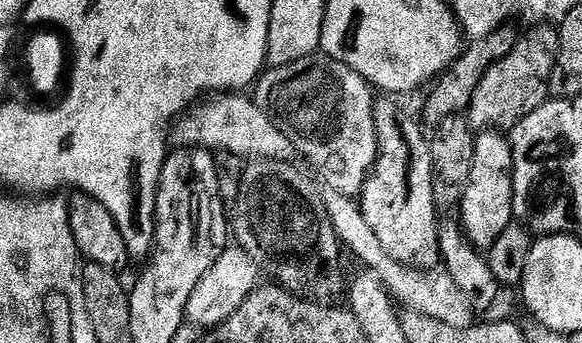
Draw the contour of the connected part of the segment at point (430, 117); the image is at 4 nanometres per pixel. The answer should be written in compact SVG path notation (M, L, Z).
M501 24L495 29L497 30L473 41L470 46L468 43L462 55L457 58L457 61L445 74L436 79L436 82L428 91L424 119L433 129L437 130L443 120L451 116L466 113L467 108L474 102L480 86L482 89L489 70L505 59L507 54L513 52L521 37L520 30L518 31L513 27L513 24Z

